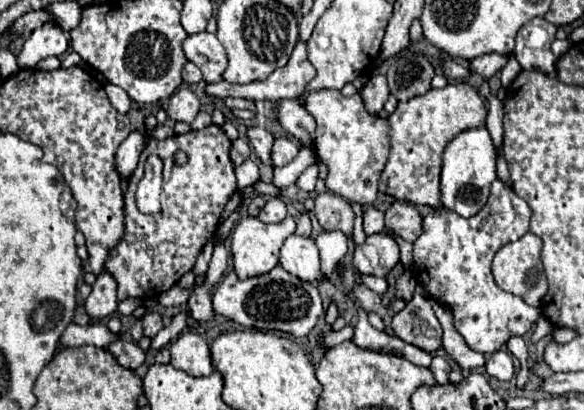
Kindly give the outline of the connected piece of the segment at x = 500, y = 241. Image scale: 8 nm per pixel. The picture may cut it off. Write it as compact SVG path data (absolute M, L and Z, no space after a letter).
M499 179L493 181L489 201L477 215L465 219L441 207L423 217L423 235L413 243L415 273L423 275L421 283L431 297L451 309L455 329L473 351L495 353L509 337L525 335L539 319L537 307L499 289L491 275L495 253L529 231L529 217L531 209L527 201L517 197L515 191Z

